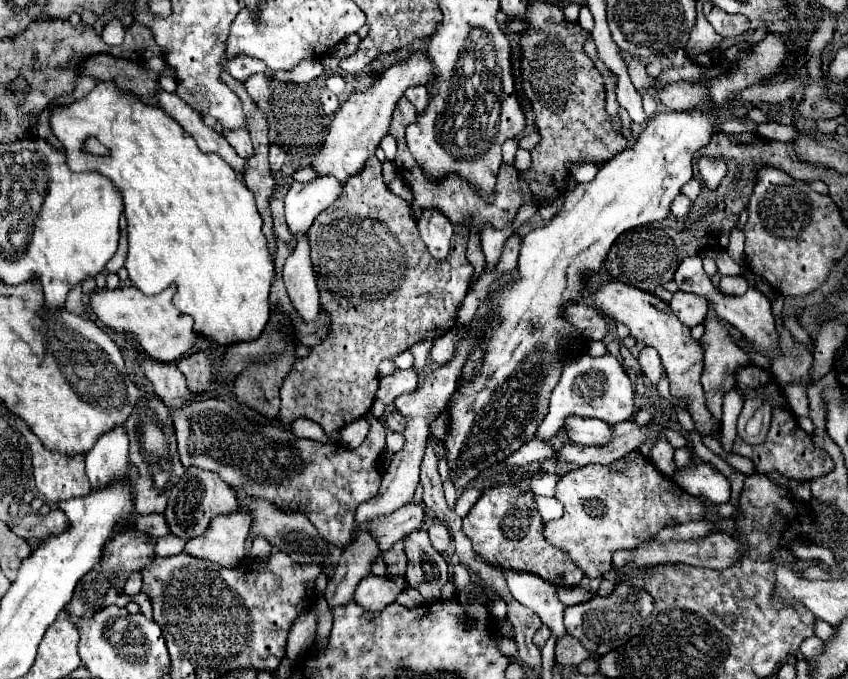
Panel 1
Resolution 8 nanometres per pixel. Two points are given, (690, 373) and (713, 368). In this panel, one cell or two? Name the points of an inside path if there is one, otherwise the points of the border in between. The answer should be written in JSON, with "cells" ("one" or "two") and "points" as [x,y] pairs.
{"cells":"two","points":[[701,341],[704,345],[704,369],[701,383],[705,394],[705,403],[712,418],[720,424]]}

